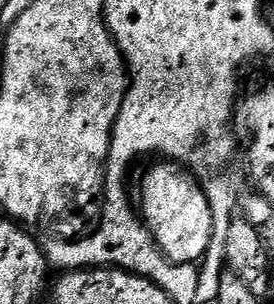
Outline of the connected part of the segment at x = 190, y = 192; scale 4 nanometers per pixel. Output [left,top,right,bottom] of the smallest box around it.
[138,161,212,265]

